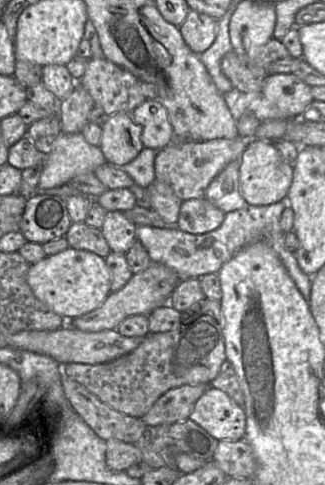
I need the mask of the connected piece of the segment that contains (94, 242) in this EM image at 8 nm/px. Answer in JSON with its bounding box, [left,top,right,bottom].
[65,222,111,258]

